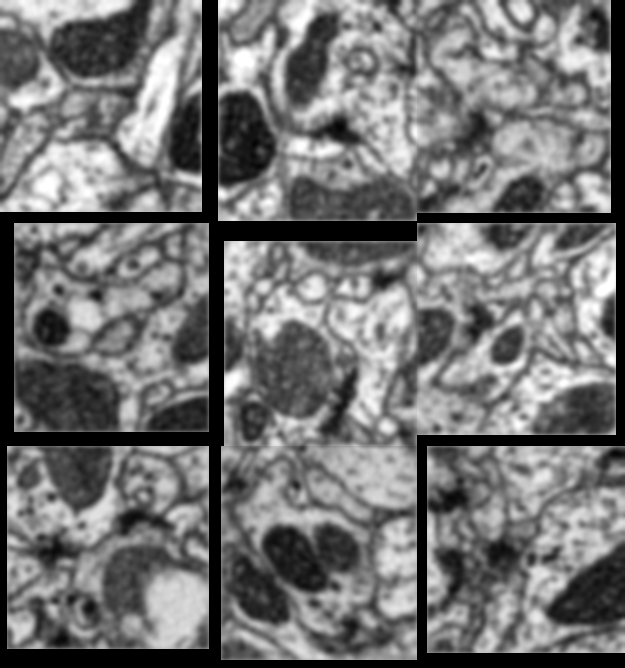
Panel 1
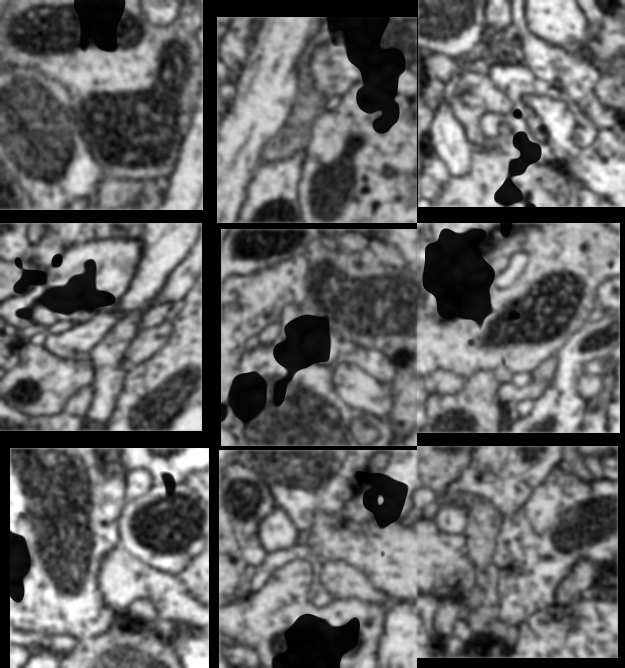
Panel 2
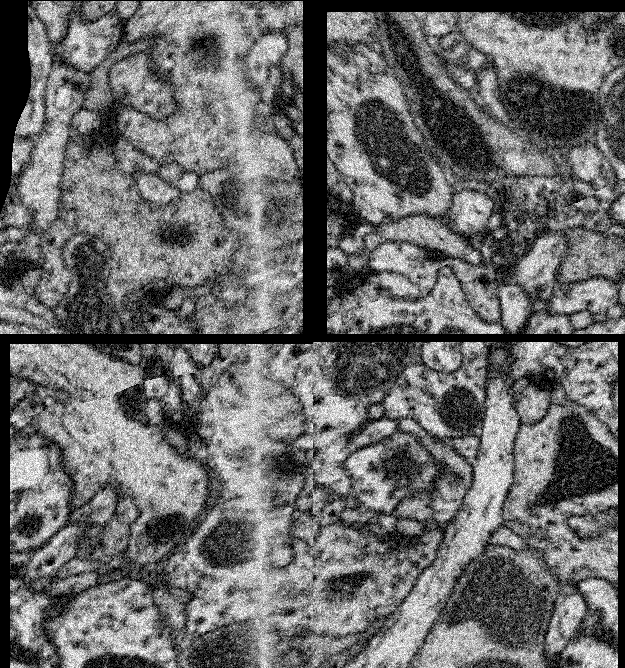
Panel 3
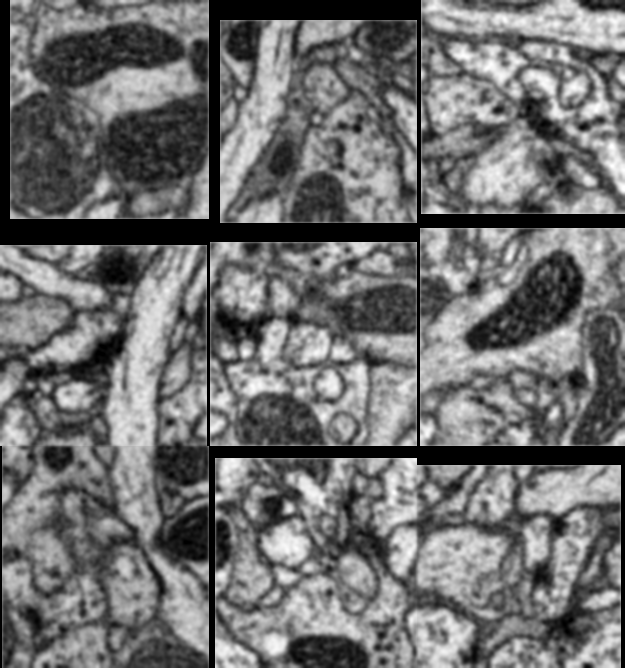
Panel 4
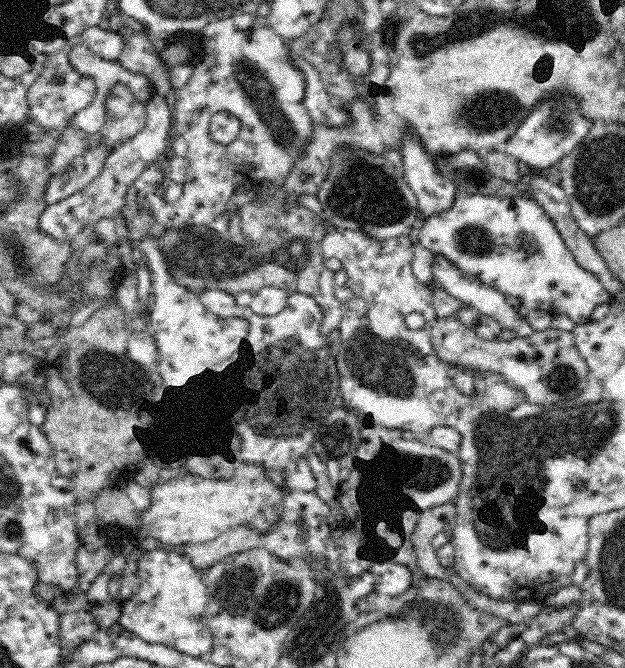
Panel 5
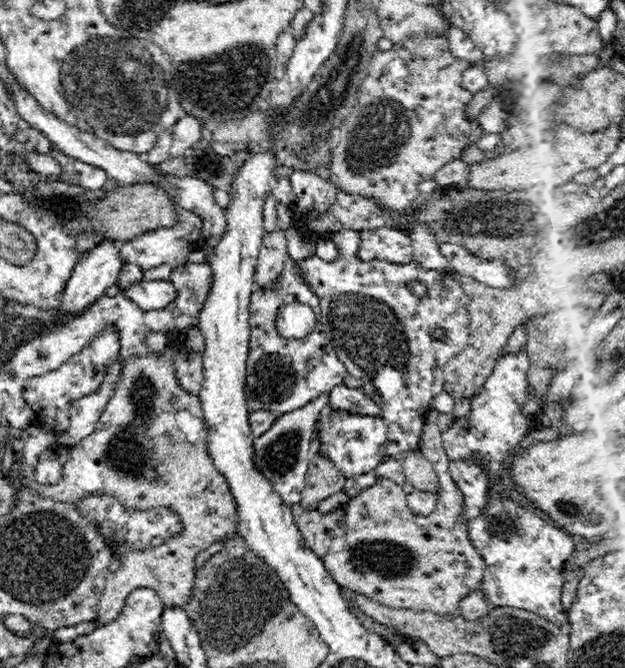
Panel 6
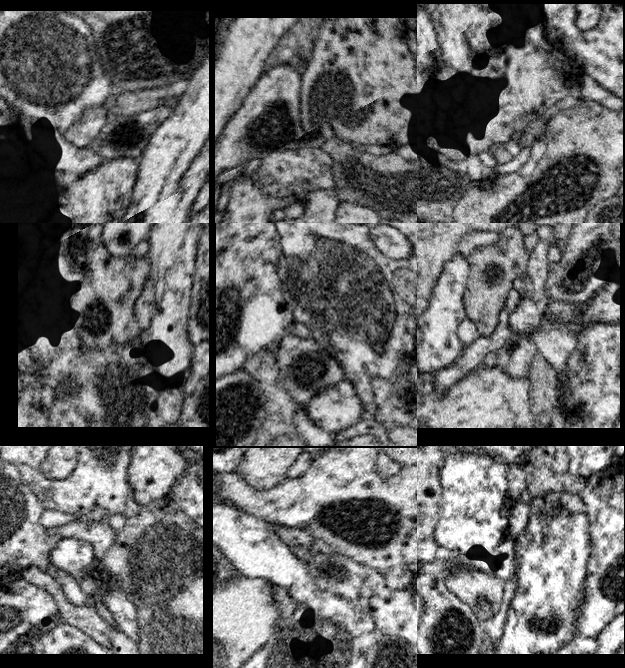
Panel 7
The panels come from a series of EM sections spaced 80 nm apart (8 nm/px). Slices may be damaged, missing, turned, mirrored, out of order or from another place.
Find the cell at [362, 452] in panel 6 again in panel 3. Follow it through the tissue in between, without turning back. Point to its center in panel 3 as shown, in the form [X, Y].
[384, 473]

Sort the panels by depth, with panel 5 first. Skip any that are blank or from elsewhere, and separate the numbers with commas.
5, 1, 2, 7, 4, 6, 3

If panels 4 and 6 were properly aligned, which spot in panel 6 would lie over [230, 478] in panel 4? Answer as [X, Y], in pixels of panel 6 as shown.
[312, 379]

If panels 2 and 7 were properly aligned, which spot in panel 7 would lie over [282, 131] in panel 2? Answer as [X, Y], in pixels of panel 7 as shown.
[292, 25]

